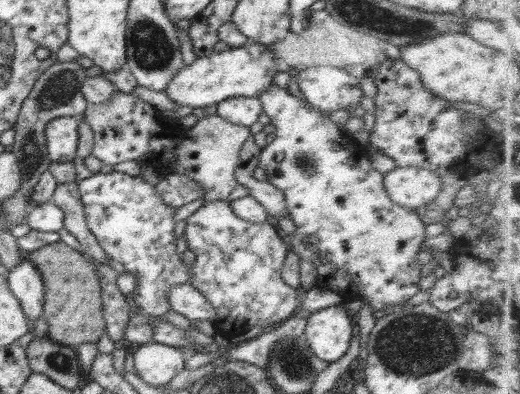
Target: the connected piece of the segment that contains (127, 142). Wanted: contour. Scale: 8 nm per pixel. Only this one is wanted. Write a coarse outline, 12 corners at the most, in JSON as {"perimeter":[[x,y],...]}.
{"perimeter":[[117,89],[87,103],[93,157],[145,157],[198,181],[208,201],[249,196],[234,176],[247,126],[190,128]]}

